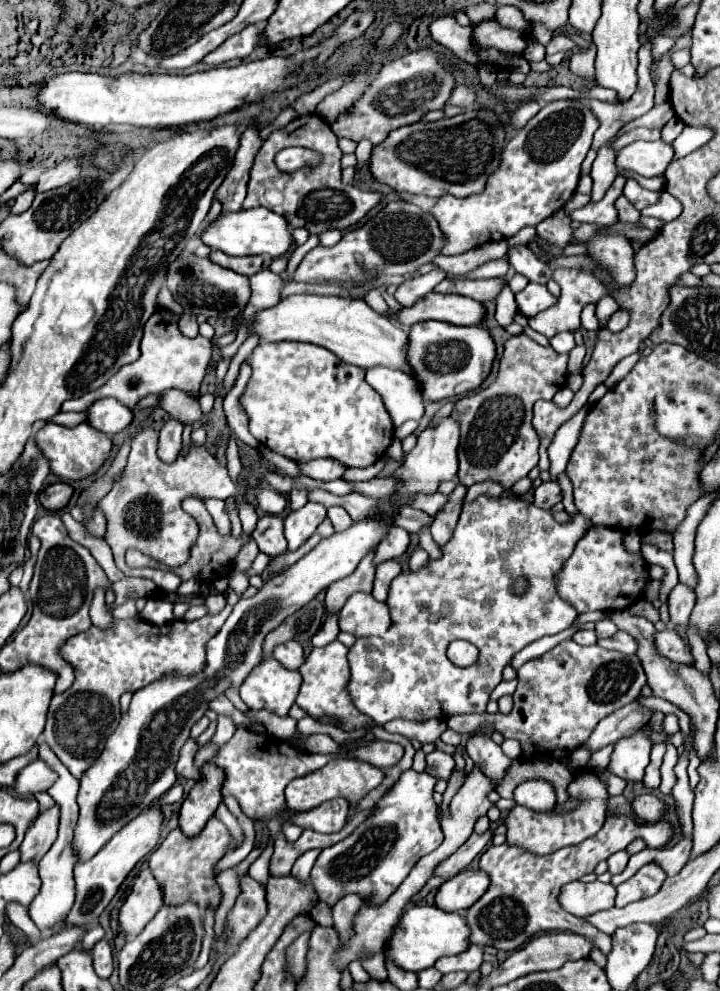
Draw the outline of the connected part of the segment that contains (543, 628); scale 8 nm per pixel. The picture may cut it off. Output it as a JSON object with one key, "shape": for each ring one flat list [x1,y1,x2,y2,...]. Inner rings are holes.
{"shape":[[512,492,498,498,478,496,462,508,458,524,452,538,440,546,442,556,438,560,428,560,420,570,400,572,388,592,388,608,392,616,392,626,382,636,358,638,348,652,348,662,352,678,348,682,348,696,352,704,372,718,378,726,394,718,424,722,424,720,448,720,456,714,480,714,486,710,490,690,494,690,502,680,504,666,530,642,558,634,574,624,578,612,552,588,552,576,562,568,564,560,572,554,576,542,590,528,590,518,582,512,572,514,568,524,560,524,552,518,548,510,540,510,524,496],[518,578,526,578,528,586,524,594,514,594,512,584],[452,640,476,642,480,650,476,664,468,668,456,668,448,656,446,648]]}

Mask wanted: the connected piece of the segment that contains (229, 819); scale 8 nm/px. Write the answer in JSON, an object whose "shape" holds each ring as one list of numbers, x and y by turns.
{"shape":[[222,802,222,804,218,806,218,810,214,812,214,818,218,818,218,820,228,828,228,832,230,832,230,836,232,836,232,840,234,840,234,848,238,848,238,846,244,842,244,832,242,832,242,828,240,828,240,824,238,824,238,818,226,808,224,802]]}

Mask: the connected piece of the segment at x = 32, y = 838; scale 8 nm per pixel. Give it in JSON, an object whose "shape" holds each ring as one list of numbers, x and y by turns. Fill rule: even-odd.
{"shape":[[58,804,40,812,30,822,30,826,26,830,26,838,20,846,22,860,32,860,32,856,44,856,48,852,48,848,56,840,58,822,60,822,60,806]]}

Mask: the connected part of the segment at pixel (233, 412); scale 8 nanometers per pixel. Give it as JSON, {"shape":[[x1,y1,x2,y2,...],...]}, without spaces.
{"shape":[[242,364,240,372,238,372,238,380,234,382,234,386,230,388,230,392,228,392,226,398,224,398,224,416,226,416,226,422,228,422,228,426,232,428,232,432,234,432,244,444,248,444,248,446,252,446,252,448,258,448,260,442,248,432,248,418,246,418,246,414,242,412,240,402,238,402,238,398,240,398,240,394,244,392,244,388,246,388,250,376,252,376,250,366,248,366,248,364]]}

